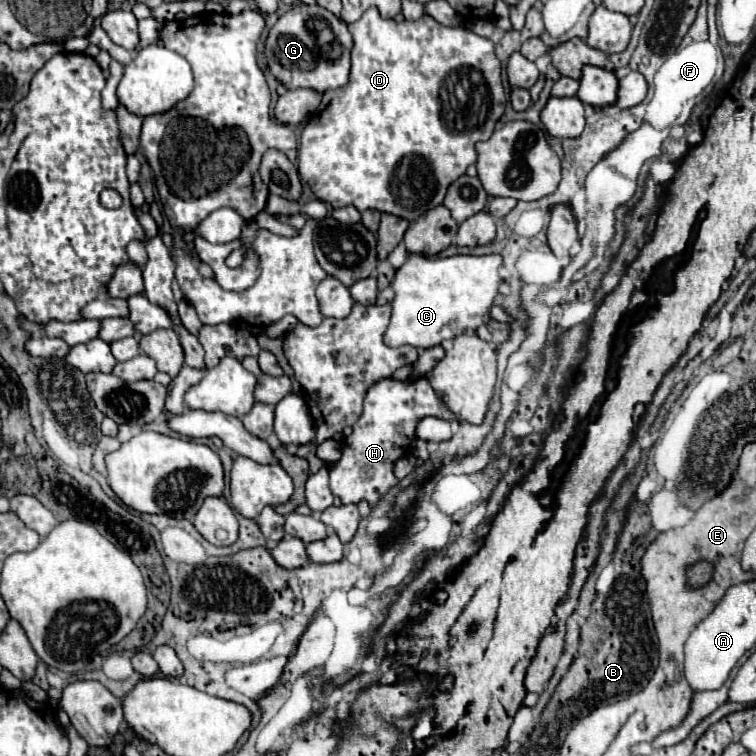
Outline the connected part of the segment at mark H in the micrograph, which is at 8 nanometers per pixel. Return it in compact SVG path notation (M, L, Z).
M387 377L373 383L363 403L363 415L353 425L353 433L345 437L341 445L341 459L329 467L331 493L337 495L345 505L367 501L371 507L377 507L379 499L399 485L399 479L393 473L395 463L411 451L413 443L417 441L415 427L425 417L457 421L457 415L449 411L445 397L433 391L429 377L415 381Z

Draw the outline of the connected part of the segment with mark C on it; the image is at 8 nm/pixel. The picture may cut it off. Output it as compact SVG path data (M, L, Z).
M409 255L407 263L397 269L391 283L395 299L391 303L393 311L385 343L389 347L411 345L417 349L429 349L465 331L477 331L489 321L489 311L501 295L501 265L501 255L455 255L445 259Z

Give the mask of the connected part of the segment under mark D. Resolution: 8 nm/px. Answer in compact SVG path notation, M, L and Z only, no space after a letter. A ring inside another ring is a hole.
M371 7L363 13L363 17L357 23L349 25L349 31L351 31L353 41L355 41L355 45L351 49L351 77L349 77L349 83L345 87L323 93L323 101L321 101L319 109L311 115L311 119L307 121L307 125L303 129L301 147L299 147L299 175L301 175L301 181L311 187L313 195L319 201L331 203L333 209L353 205L353 207L357 207L357 211L375 209L375 211L381 211L381 213L397 215L397 217L407 219L407 221L415 221L421 215L425 215L425 211L431 211L433 207L443 203L449 185L453 181L457 181L461 175L465 175L467 167L477 161L475 143L489 139L491 133L495 131L495 125L501 119L501 115L505 111L505 103L507 103L503 87L501 87L501 63L495 57L495 47L493 47L491 39L479 37L469 29L445 27L429 15L423 15L417 21L393 21L393 19L381 19L379 11L375 7ZM479 87L487 87L487 109L473 111L473 107L469 107L469 101L473 103L473 99L479 99ZM473 115L477 115L477 125L469 125Z

